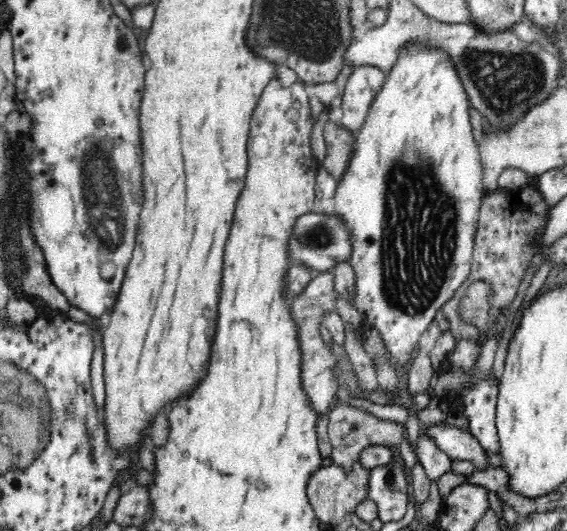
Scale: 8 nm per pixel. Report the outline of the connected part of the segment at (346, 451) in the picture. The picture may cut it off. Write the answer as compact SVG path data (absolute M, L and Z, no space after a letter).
M336 405L330 411L328 419L328 436L332 444L331 459L332 463L342 466L344 470L350 470L354 461L358 461L360 454L368 447L380 445L398 449L402 439L404 439L404 424L394 423L394 421L382 421L368 411L354 407L354 405Z

